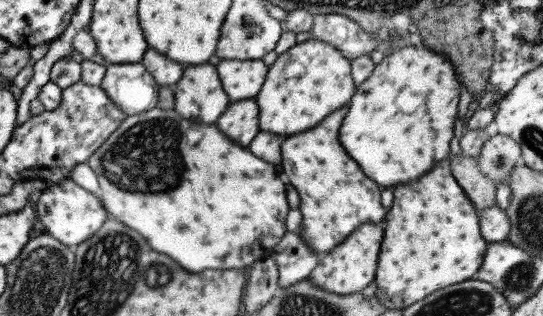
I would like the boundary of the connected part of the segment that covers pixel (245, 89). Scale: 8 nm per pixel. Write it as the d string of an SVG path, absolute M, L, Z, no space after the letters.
M260 59L222 60L216 64L216 72L228 100L246 100L258 94L266 66Z

